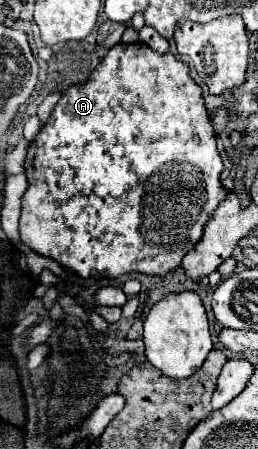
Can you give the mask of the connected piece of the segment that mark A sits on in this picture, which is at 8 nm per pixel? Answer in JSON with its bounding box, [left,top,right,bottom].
[20,43,226,279]

